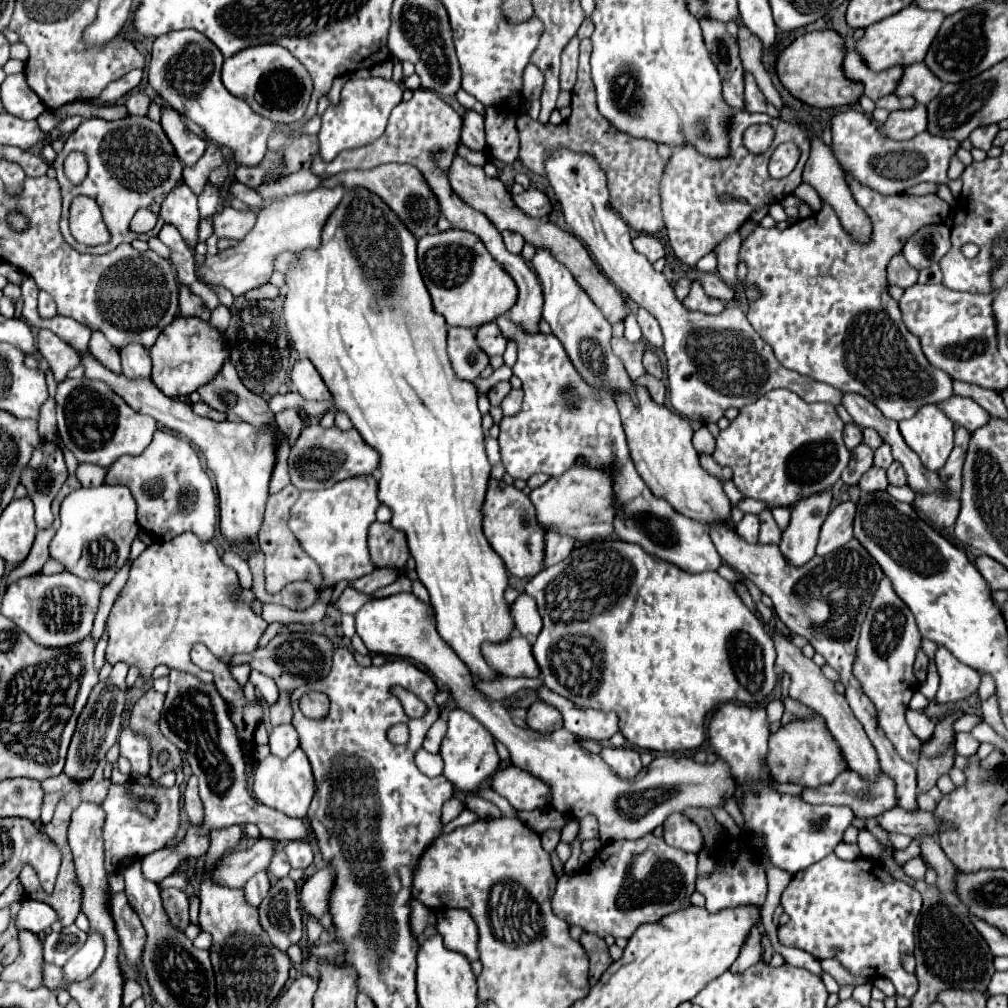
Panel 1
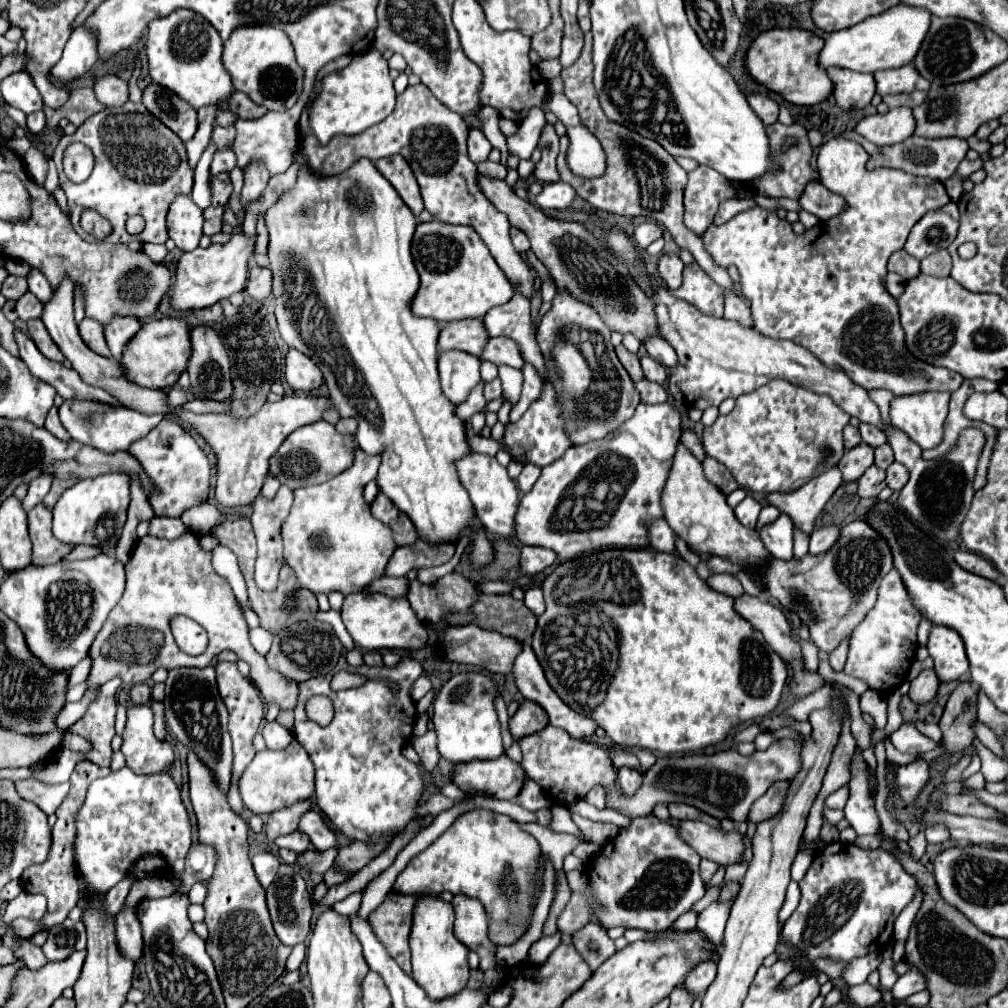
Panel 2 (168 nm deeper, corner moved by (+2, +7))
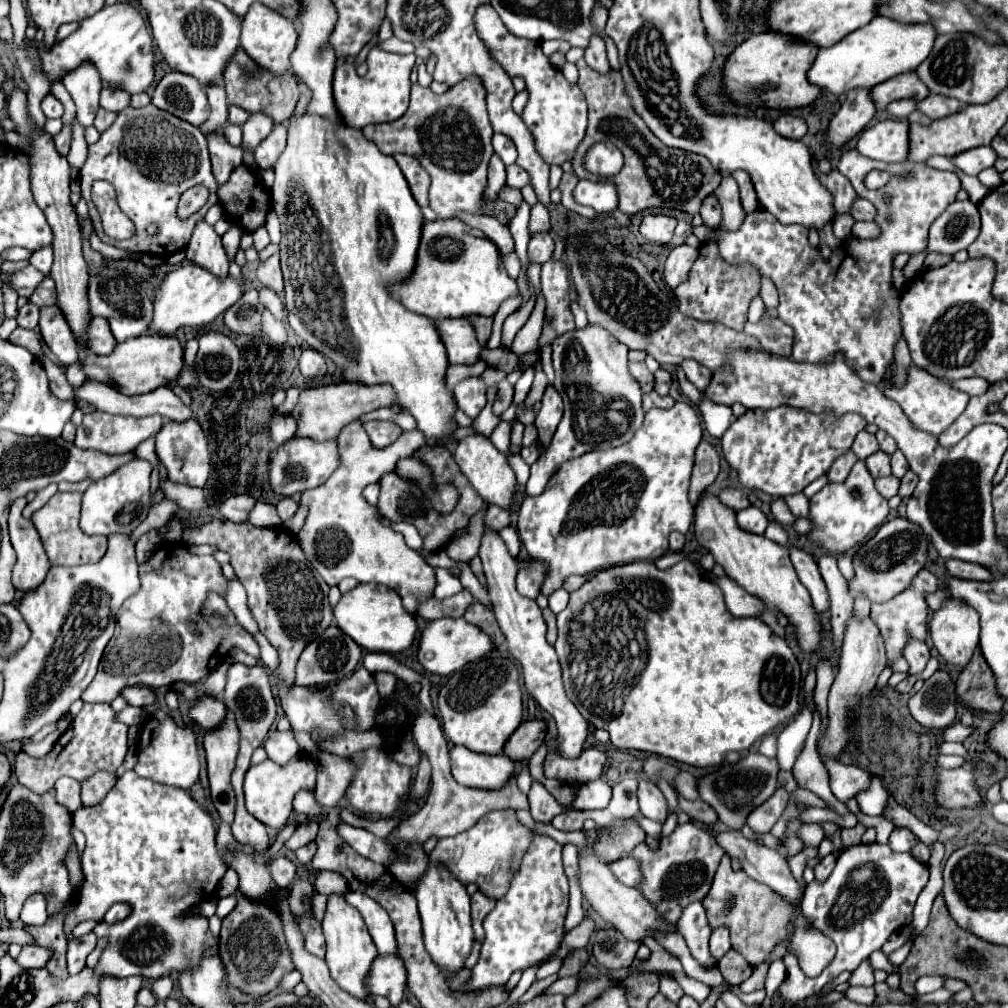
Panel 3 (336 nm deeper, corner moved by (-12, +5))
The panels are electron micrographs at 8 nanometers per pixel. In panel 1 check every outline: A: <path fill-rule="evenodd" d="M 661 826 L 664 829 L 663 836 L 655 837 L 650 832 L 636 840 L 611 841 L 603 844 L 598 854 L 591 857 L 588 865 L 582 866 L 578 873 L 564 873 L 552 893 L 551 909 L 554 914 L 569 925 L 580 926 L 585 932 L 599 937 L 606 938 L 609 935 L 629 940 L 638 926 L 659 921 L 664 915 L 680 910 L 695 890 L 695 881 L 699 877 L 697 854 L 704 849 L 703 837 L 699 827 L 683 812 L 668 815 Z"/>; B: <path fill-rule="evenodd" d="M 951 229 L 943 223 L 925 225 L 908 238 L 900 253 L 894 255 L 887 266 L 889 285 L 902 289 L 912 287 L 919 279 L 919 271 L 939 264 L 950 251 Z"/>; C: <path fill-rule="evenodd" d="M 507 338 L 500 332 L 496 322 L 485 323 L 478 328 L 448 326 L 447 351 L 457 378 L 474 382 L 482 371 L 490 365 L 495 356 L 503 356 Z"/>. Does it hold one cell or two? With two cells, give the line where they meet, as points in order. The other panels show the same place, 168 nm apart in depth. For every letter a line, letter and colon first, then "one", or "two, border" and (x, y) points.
A: two, border (663, 836), (662, 838), (668, 844), (696, 854)
B: two, border (901, 251), (905, 260), (918, 272)
C: two, border (477, 328), (475, 331), (476, 341), (490, 358)

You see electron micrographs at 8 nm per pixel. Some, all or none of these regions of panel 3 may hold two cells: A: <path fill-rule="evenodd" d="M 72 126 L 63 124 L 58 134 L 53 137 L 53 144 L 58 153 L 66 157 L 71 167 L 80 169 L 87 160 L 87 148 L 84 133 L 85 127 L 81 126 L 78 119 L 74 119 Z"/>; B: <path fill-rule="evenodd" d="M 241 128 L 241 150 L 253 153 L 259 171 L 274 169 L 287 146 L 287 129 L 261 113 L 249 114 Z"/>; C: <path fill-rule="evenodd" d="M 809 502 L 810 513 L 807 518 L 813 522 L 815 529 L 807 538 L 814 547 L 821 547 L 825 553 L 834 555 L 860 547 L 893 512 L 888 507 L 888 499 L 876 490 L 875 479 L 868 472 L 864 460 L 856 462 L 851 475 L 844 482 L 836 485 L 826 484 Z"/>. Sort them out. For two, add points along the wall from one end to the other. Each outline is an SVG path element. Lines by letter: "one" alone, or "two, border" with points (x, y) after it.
A: two, border (71, 127), (69, 147), (65, 156)
B: two, border (276, 124), (255, 148), (253, 153)
C: one

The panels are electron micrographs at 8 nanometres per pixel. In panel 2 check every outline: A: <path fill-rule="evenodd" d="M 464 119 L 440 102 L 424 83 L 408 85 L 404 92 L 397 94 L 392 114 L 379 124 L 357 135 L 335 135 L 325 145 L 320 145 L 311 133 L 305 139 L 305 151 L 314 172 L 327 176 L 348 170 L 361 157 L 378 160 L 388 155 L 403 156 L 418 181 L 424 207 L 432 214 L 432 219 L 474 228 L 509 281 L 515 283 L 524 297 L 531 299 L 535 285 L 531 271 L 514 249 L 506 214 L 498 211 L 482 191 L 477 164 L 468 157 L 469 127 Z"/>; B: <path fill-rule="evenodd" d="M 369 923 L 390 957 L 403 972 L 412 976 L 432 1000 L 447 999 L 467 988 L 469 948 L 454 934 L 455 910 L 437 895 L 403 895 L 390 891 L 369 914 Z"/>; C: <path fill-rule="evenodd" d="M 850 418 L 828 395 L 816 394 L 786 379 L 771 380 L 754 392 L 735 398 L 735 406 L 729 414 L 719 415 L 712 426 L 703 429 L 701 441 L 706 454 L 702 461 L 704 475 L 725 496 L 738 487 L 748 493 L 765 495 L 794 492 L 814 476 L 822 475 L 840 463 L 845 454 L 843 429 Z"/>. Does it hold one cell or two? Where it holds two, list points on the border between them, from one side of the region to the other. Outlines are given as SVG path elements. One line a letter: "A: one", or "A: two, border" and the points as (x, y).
A: one
B: two, border (418, 895), (413, 905), (411, 927), (408, 936), (411, 974)
C: two, border (706, 455), (719, 461), (739, 486)

